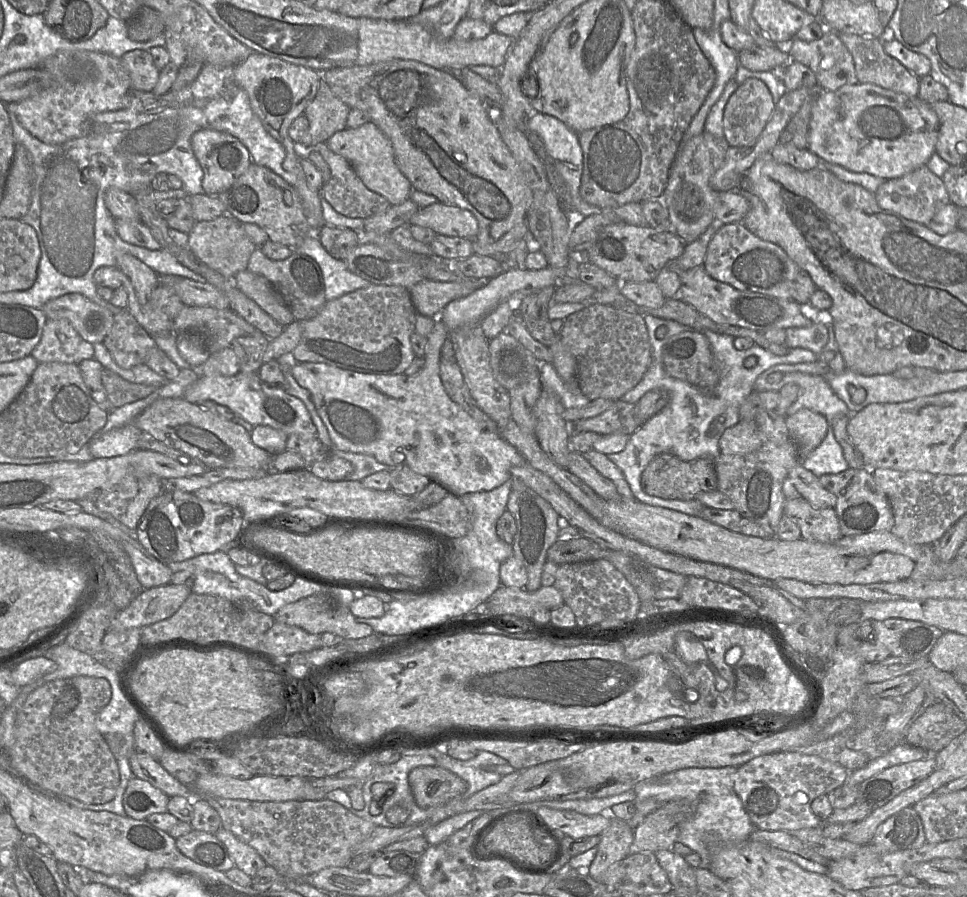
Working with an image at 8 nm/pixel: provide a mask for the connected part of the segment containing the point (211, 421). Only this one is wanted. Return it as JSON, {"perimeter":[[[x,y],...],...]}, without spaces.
{"perimeter":[[[182,397],[156,399],[134,422],[144,434],[199,460],[207,469],[240,467],[271,471],[273,455],[256,446],[243,426]]]}

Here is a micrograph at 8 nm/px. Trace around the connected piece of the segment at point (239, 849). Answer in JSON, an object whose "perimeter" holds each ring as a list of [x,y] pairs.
{"perimeter":[[[220,827],[215,834],[225,845],[234,862],[234,867],[244,871],[250,877],[255,876],[259,870],[267,866],[265,860],[254,848],[238,839],[230,831]]]}

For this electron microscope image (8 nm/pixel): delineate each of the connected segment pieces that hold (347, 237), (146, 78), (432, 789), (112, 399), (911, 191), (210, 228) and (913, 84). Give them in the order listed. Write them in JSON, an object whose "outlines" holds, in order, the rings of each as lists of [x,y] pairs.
{"outlines":[[[[324,224],[318,231],[318,239],[334,258],[345,260],[359,244],[357,232],[349,228]]],[[[131,50],[120,60],[130,77],[132,90],[142,92],[153,90],[161,71],[154,65],[149,51]]],[[[439,766],[416,767],[408,781],[416,804],[423,809],[448,803],[468,788],[462,778]]],[[[103,368],[101,381],[107,400],[112,407],[119,407],[146,398],[157,387],[125,380],[108,368]]],[[[927,165],[899,178],[885,180],[874,192],[879,207],[891,214],[926,226],[936,213],[950,203],[942,178],[933,174]]],[[[227,214],[208,221],[197,221],[188,235],[188,247],[192,252],[226,277],[247,270],[250,256],[258,247],[244,230],[243,224]]],[[[839,33],[839,37],[853,57],[858,83],[874,84],[909,97],[918,96],[919,78],[885,52],[883,39],[849,33]]]]}

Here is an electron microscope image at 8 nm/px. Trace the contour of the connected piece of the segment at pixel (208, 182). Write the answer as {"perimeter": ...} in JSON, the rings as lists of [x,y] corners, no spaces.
{"perimeter":[[[201,129],[193,134],[191,145],[194,155],[203,169],[202,187],[204,193],[217,196],[227,190],[252,163],[249,150],[236,137],[214,129]]]}

